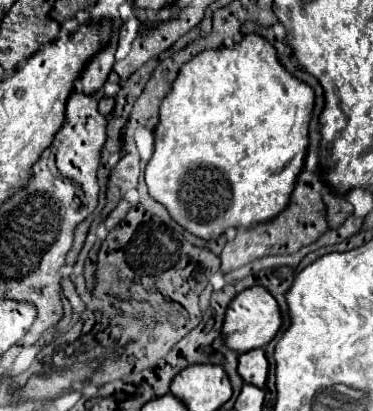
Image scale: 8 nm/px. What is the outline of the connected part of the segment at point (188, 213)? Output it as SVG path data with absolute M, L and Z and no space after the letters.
M247 34L233 50L197 54L181 68L173 90L161 102L155 150L145 168L151 198L161 202L179 226L203 240L215 240L227 228L245 230L275 218L287 208L303 170L311 110L313 90L281 66L275 48L259 34Z

